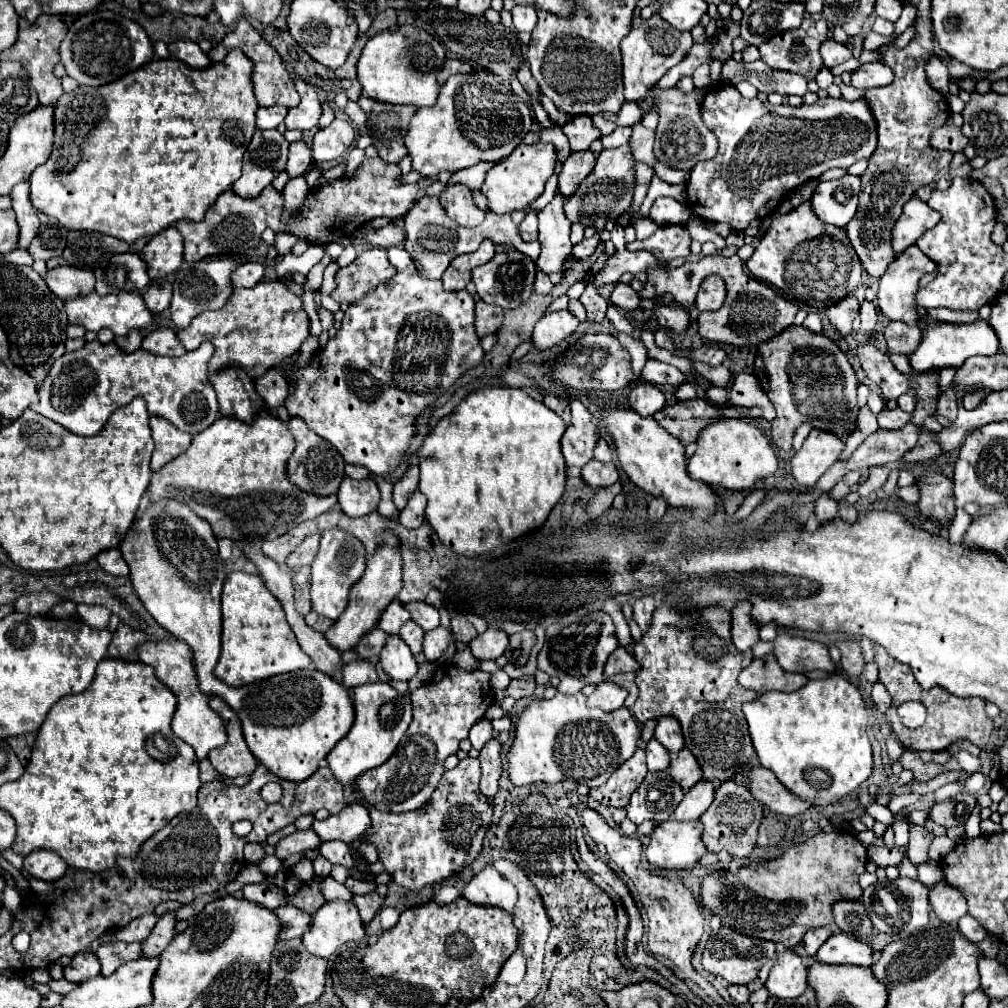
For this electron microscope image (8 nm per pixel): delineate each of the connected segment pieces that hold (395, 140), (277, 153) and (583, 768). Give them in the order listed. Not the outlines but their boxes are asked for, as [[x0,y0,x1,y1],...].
[[357,96,417,164],[233,130,289,198],[507,692,639,788]]

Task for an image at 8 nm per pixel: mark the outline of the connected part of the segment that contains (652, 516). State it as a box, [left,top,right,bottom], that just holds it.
[649,498,667,524]

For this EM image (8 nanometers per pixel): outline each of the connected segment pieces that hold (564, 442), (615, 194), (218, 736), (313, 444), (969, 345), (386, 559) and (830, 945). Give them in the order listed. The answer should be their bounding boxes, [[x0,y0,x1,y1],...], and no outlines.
[[561,400,599,468],[565,144,635,230],[137,638,227,760],[287,416,345,496],[909,320,999,372],[325,536,401,652],[817,932,873,966]]

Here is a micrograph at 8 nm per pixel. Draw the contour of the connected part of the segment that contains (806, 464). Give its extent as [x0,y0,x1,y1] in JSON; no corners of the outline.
[791,430,843,488]

